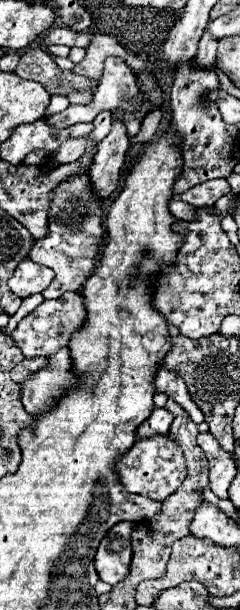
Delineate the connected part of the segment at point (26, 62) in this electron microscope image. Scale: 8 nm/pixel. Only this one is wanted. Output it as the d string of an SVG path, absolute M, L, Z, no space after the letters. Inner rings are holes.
M28 48L20 56L20 64L16 68L16 74L24 80L40 82L50 94L70 94L74 90L90 90L94 92L98 88L96 80L90 80L86 76L78 76L68 70L60 70L54 58L44 52L42 48Z

